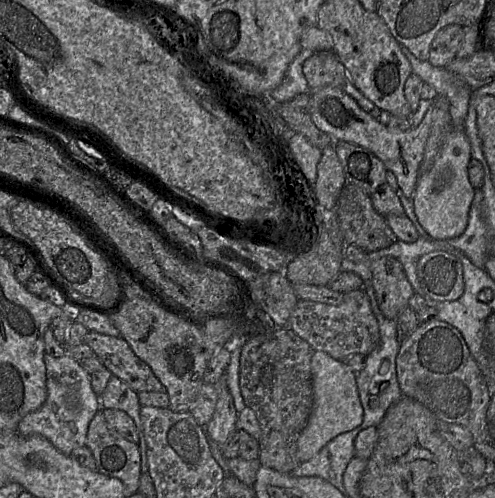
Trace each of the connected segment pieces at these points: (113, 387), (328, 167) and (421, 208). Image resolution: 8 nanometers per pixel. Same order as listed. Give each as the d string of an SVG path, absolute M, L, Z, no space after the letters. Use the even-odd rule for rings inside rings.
M111 375L104 392L99 396L102 408L117 409L126 412L134 421L139 435L139 449L141 455L141 473L148 473L147 444L141 421L138 393L127 383Z
M329 145L322 150L322 156L317 165L313 195L318 205L336 210L339 195L345 184L346 176L343 166L334 145Z
M453 129L446 136L432 168L419 176L414 191L414 209L419 223L434 239L460 236L466 229L475 188L468 179L471 145L464 129Z

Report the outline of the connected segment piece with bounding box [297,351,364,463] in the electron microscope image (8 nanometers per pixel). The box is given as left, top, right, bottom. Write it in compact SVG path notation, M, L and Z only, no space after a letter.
M323 351L313 353L311 358L313 406L308 422L297 441L300 463L312 459L332 439L355 429L363 422L364 409L356 384L356 374L345 361L335 359Z

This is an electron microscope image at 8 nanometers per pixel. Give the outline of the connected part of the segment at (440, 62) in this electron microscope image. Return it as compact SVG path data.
M459 24L441 28L431 43L428 62L434 67L444 68L456 58L463 37L464 29Z

